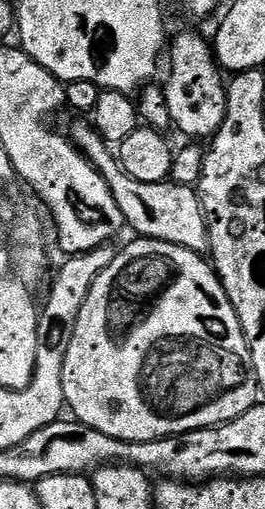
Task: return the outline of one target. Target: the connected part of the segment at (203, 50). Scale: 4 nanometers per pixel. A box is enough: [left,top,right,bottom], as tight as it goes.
[163,31,227,141]

